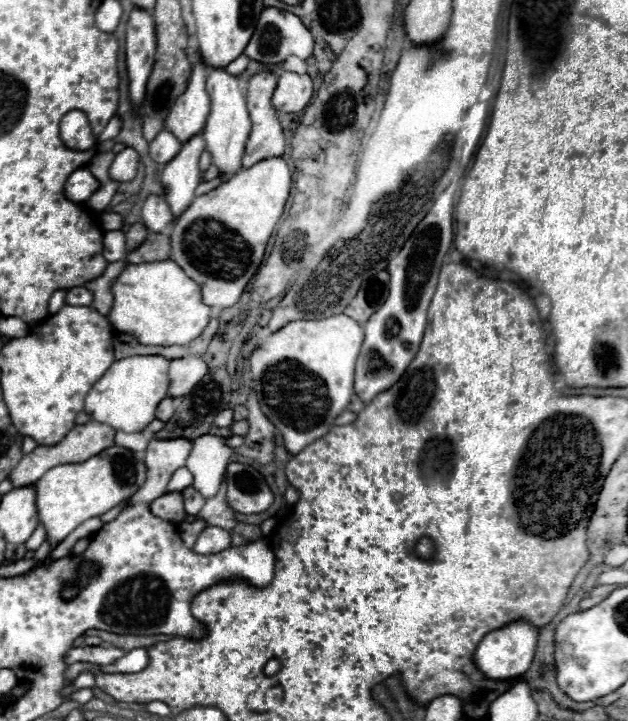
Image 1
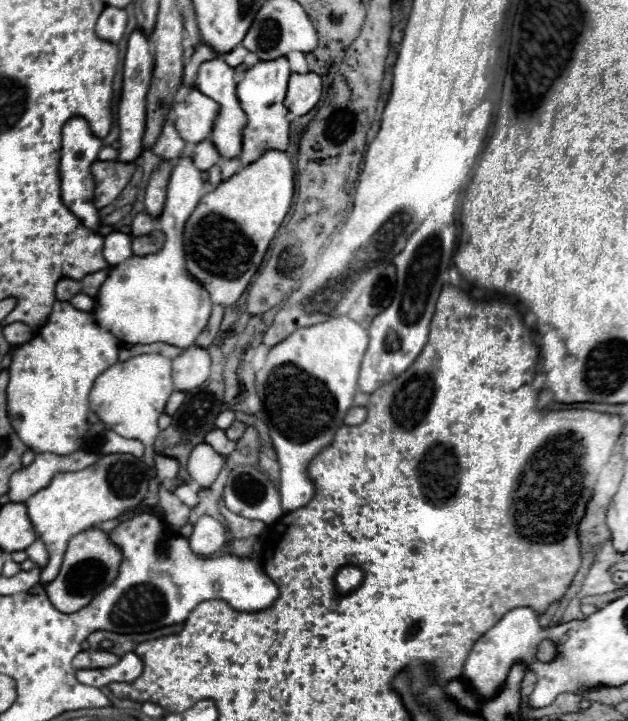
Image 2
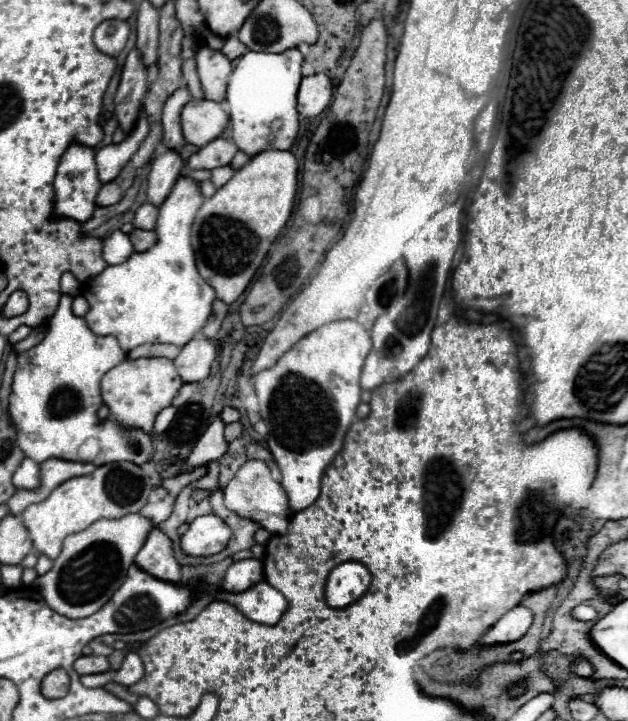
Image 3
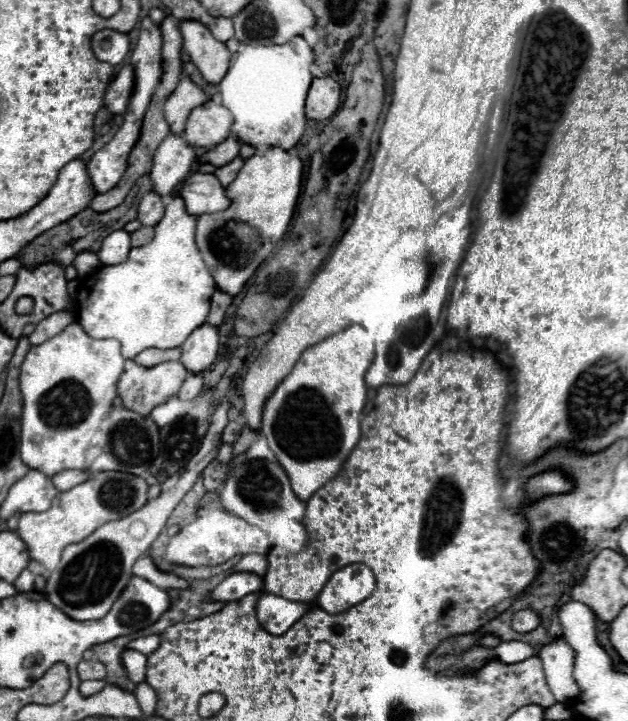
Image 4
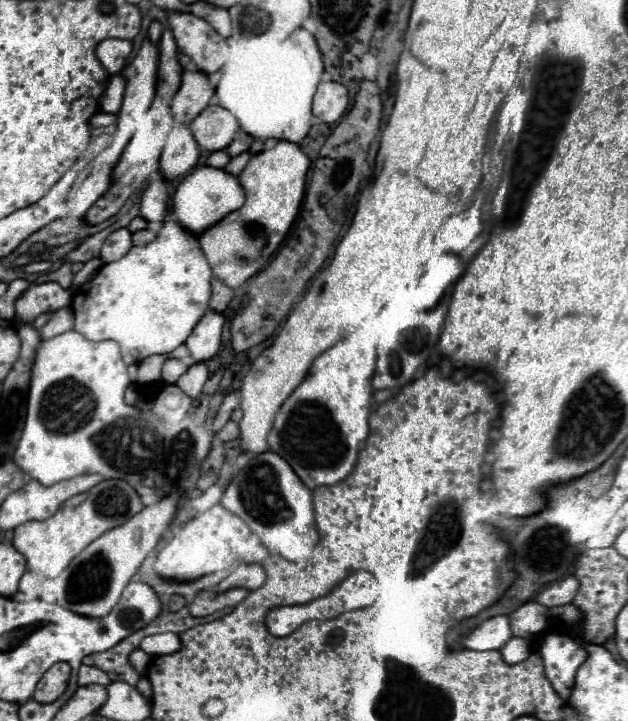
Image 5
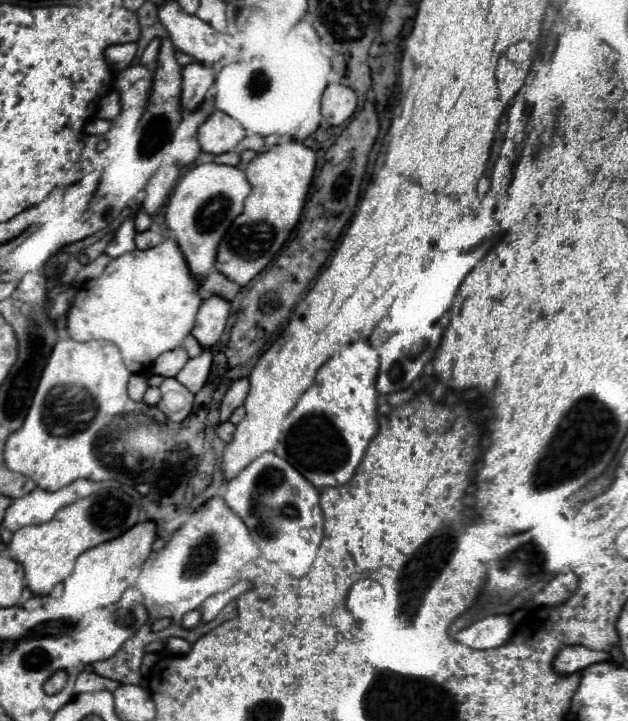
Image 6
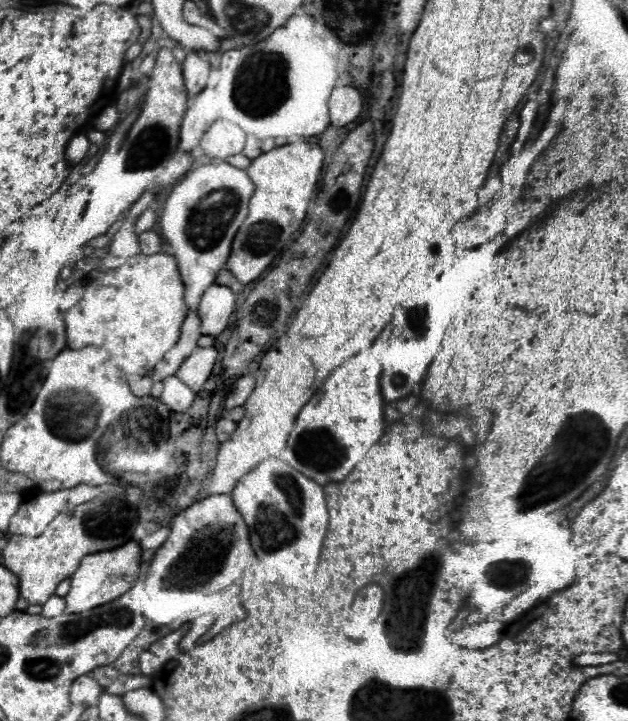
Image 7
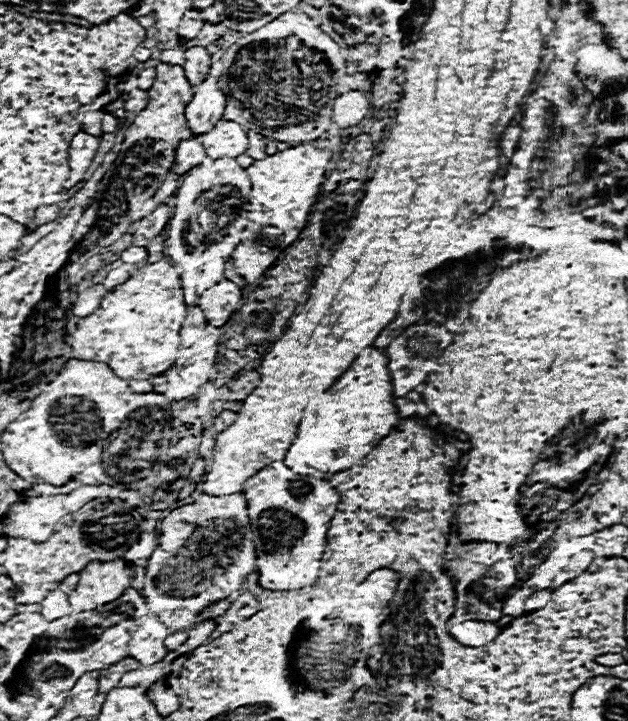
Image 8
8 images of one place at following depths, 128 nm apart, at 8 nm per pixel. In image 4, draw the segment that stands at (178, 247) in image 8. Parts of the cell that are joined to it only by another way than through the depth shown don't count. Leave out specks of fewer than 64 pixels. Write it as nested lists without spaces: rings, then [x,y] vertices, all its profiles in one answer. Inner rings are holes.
[[[196,172],[188,176],[180,186],[180,196],[190,216],[212,214],[230,206],[226,188],[220,184],[220,180],[214,174]],[[126,360],[124,372],[118,382],[118,396],[124,400],[124,408],[134,410],[142,416],[148,416],[154,406],[158,406],[158,404],[166,402],[168,398],[172,398],[174,394],[178,394],[180,384],[184,382],[186,376],[188,376],[188,370],[184,368],[182,362],[164,362],[154,368],[142,368],[134,360]]]

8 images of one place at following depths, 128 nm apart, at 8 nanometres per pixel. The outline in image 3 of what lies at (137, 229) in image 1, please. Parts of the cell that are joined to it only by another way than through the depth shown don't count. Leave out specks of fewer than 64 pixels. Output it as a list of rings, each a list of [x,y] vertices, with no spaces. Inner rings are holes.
[[[146,202],[146,204],[142,204],[136,210],[136,216],[134,216],[134,222],[132,224],[136,228],[142,228],[142,230],[154,230],[156,218],[158,218],[158,206],[152,204],[152,202]]]

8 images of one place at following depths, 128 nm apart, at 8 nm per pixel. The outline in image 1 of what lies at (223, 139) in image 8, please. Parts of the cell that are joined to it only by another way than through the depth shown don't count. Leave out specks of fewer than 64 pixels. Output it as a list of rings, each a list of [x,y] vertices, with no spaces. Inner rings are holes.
[[[198,56],[188,80],[186,92],[176,100],[166,118],[166,130],[170,130],[180,142],[190,140],[192,136],[204,130],[206,118],[210,114],[210,98],[206,92],[208,66]]]

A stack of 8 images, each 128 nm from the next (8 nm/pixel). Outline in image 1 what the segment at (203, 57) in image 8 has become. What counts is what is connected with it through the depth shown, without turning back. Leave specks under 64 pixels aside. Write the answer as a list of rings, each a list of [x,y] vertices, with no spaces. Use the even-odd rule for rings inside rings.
[[[162,130],[152,142],[150,142],[150,158],[158,164],[166,164],[170,162],[182,148],[182,142],[176,140],[176,136],[172,136],[172,132]]]

